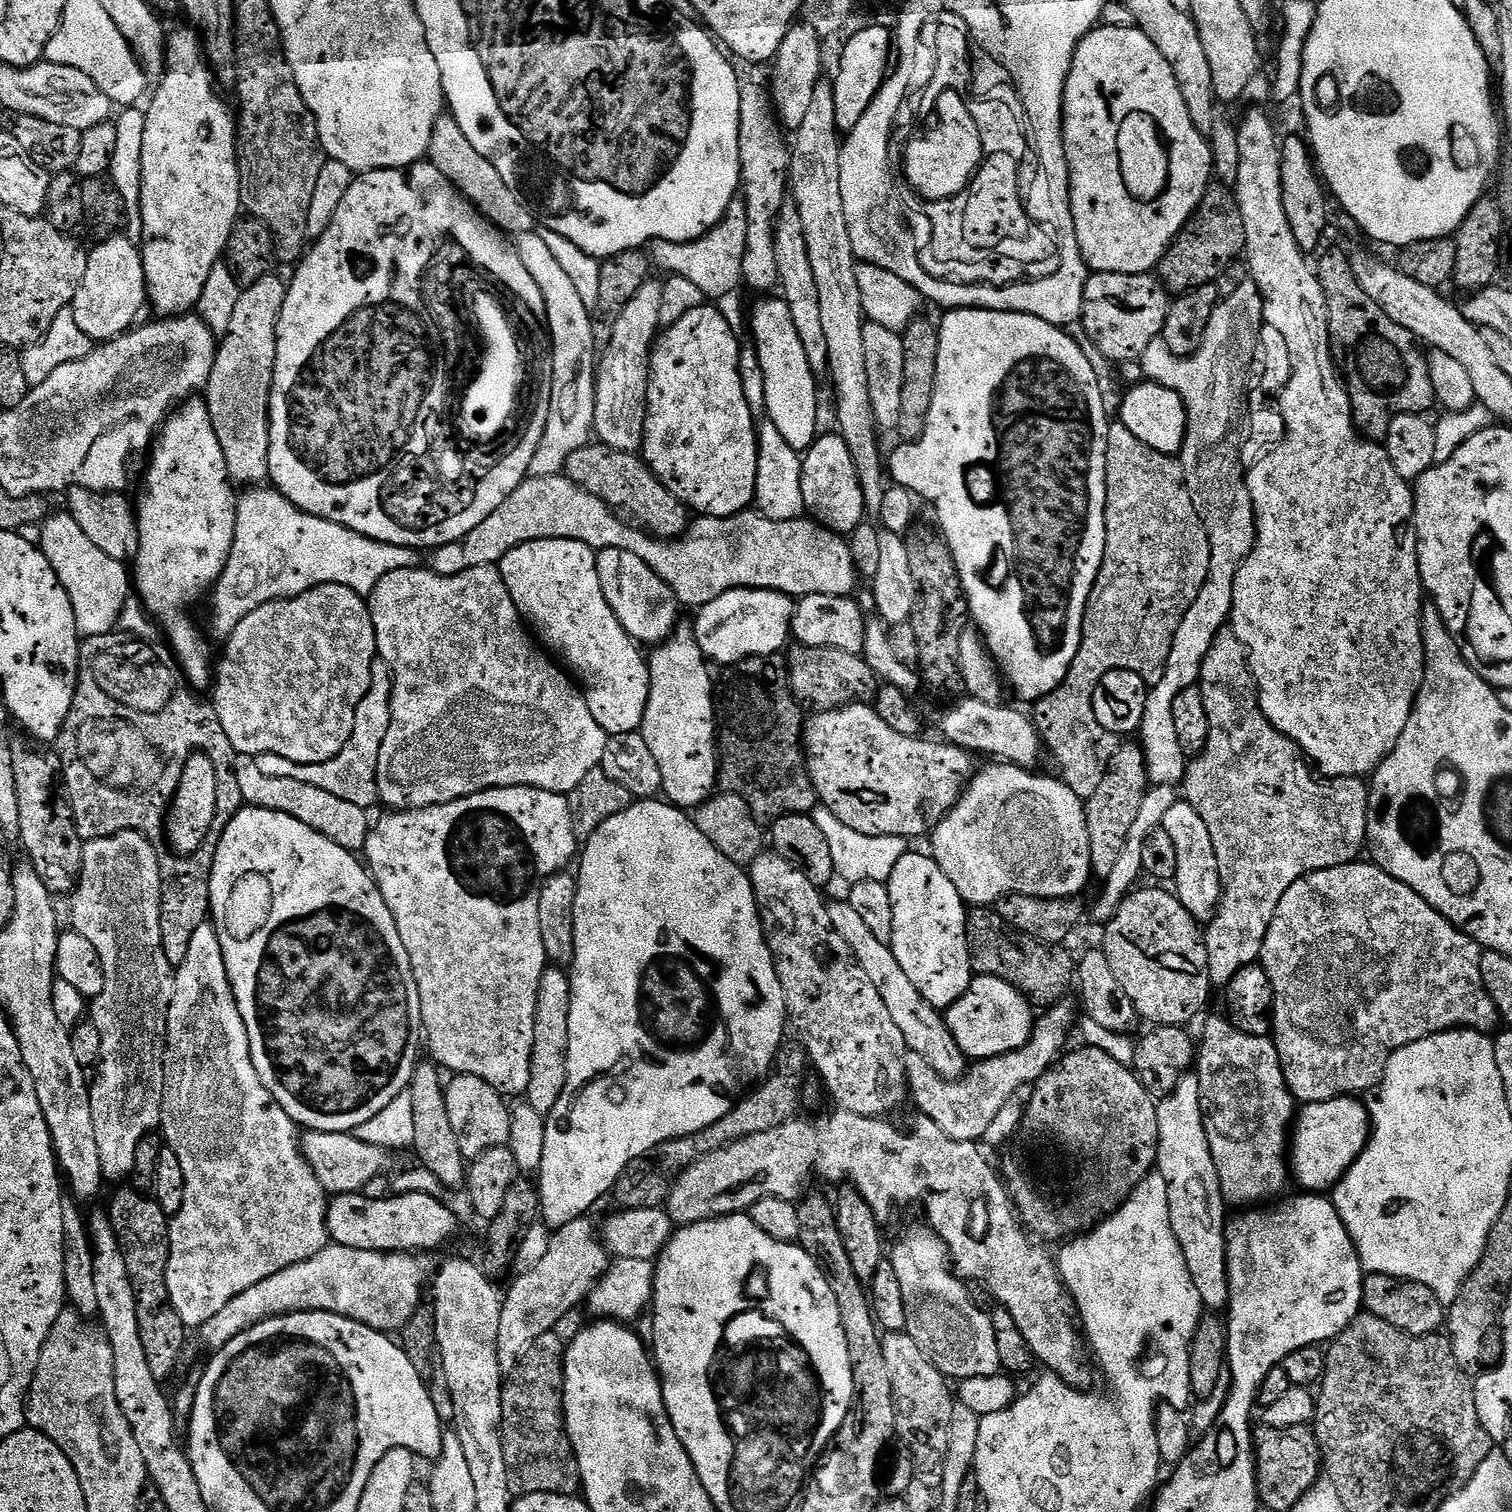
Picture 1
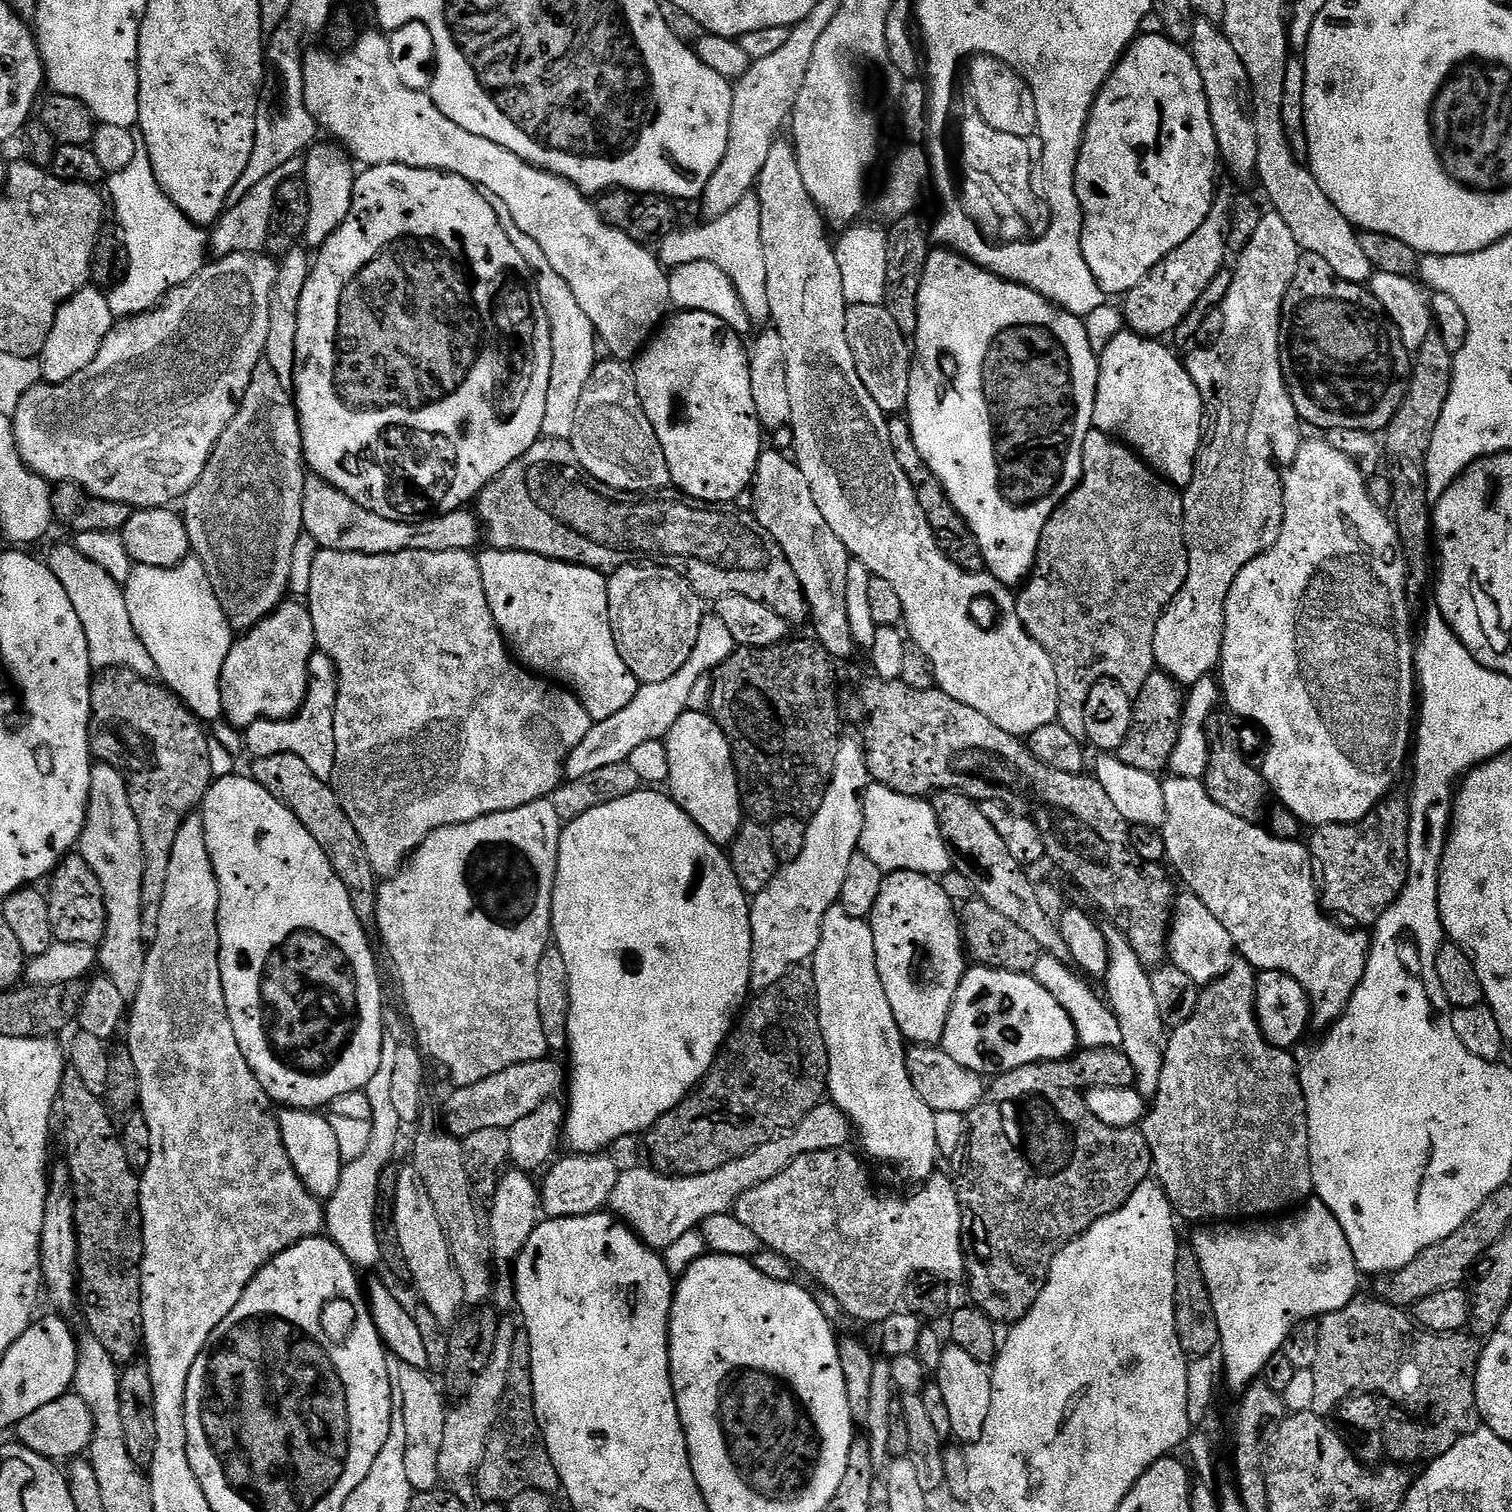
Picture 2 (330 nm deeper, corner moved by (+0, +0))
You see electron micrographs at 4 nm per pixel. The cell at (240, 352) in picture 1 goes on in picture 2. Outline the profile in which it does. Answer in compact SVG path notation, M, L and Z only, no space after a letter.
M262 362L254 370L254 374L250 378L250 386L246 386L246 390L239 397L234 418L230 422L230 426L226 426L226 430L222 432L222 438L218 438L218 442L206 462L206 470L202 470L202 478L198 478L198 482L194 482L192 489L182 498L182 505L184 504L182 515L191 551L194 553L195 559L202 562L208 580L212 583L214 594L218 598L222 610L228 615L228 625L232 627L233 633L249 632L255 624L265 620L278 605L285 603L287 596L284 595L289 595L290 566L294 562L294 546L298 546L298 538L305 535L304 523L302 522L302 494L304 493L305 479L304 443L300 433L300 415L296 412L293 393L290 391L289 385L284 384L282 378L278 378L278 374L274 374L274 370L267 362Z

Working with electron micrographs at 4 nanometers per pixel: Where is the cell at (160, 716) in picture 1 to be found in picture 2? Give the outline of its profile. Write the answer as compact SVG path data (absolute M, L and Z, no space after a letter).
M106 668L93 679L92 721L88 727L88 734L92 742L92 755L97 761L114 766L122 774L122 778L128 787L130 806L134 806L134 818L138 818L138 826L142 834L142 854L144 855L144 874L142 876L144 909L142 910L142 922L144 923L144 942L148 946L156 941L156 935L158 934L158 914L162 906L162 894L166 894L166 874L170 874L170 853L174 851L174 838L178 838L178 830L182 826L184 819L193 815L203 805L204 796L214 783L212 763L210 762L210 737L204 733L204 728L205 725L190 711L188 705L171 688L157 682L155 679L139 676L134 670L129 668Z

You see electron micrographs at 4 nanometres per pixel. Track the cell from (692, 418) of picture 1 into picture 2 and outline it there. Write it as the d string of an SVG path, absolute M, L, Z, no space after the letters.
M683 310L675 314L677 316L673 315L635 357L638 398L646 418L650 418L650 426L654 426L654 434L658 434L662 454L666 454L672 484L684 495L701 502L736 502L743 492L745 495L749 491L762 451L762 429L754 410L754 394L750 391L750 362L746 344L740 341L743 340L741 333L726 326L722 318L714 318L714 314Z

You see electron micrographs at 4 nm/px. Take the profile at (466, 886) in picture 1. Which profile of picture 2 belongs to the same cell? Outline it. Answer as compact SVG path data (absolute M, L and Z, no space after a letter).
M551 799L535 800L518 810L495 812L474 822L455 824L434 830L413 850L402 867L379 885L376 893L376 929L388 947L388 956L396 967L404 1004L416 1031L415 1043L428 1052L452 1075L452 1084L465 1088L490 1074L498 1074L515 1064L543 1060L549 1055L546 1034L542 1034L542 1018L538 1018L538 962L552 940L552 891L556 881L556 859L560 845L562 821L554 811Z

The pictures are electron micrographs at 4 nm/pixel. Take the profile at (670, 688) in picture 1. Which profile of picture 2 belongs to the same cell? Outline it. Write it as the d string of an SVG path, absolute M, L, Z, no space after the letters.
M689 710L680 715L678 722L674 722L674 726L664 740L664 745L666 758L670 760L666 788L676 805L700 827L702 834L706 834L706 838L710 838L721 846L731 845L742 823L742 805L740 783L736 780L736 767L732 764L732 751L728 745L728 739L724 736L724 731L716 725L716 721L707 711Z

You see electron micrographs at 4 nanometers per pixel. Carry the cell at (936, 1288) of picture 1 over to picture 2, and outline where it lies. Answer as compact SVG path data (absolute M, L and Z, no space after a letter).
M949 1343L940 1351L940 1361L934 1370L934 1382L942 1390L942 1395L946 1398L946 1410L950 1410L952 1436L961 1445L971 1446L975 1440L982 1438L982 1430L986 1426L986 1418L990 1414L992 1373L989 1365L978 1362L971 1354L966 1354L966 1350L962 1350L954 1343Z

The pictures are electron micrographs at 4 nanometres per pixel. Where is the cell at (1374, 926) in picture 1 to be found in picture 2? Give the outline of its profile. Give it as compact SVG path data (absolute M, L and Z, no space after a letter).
M1174 775L1167 779L1163 781L1166 812L1162 825L1167 863L1174 872L1176 867L1177 874L1188 887L1185 889L1197 896L1202 906L1226 926L1226 934L1230 934L1235 951L1253 969L1285 972L1290 978L1302 982L1308 1001L1312 1003L1311 1023L1315 1027L1317 1024L1320 1030L1331 1029L1362 982L1368 961L1369 933L1349 930L1326 915L1317 881L1316 884L1312 881L1314 861L1307 843L1299 844L1301 841L1296 838L1283 840L1267 827L1259 828L1259 823L1238 818L1238 814L1230 814L1230 810L1222 810L1222 806L1210 798L1201 781Z

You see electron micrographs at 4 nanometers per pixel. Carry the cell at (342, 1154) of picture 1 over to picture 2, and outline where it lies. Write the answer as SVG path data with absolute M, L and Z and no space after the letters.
M545 1058L534 1062L522 1062L502 1070L498 1074L490 1074L490 1078L482 1078L482 1082L474 1082L465 1088L456 1086L451 1090L448 1101L444 1104L443 1127L457 1138L474 1134L474 1130L490 1130L503 1128L507 1130L521 1118L526 1118L533 1110L538 1110L542 1102L559 1097L560 1087L565 1087L566 1072L555 1064L555 1059Z

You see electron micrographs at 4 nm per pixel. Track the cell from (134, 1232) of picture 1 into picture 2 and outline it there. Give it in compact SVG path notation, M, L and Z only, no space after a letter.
M71 1066L65 1067L64 1077L60 1083L60 1098L58 1101L59 1111L62 1113L64 1111L64 1144L68 1147L68 1160L66 1160L66 1166L72 1174L72 1192L76 1195L76 1209L74 1210L74 1218L76 1219L76 1237L78 1238L78 1258L76 1263L78 1265L78 1300L82 1305L82 1312L84 1308L84 1318L88 1322L87 1331L94 1337L98 1338L98 1342L102 1342L102 1346L106 1346L106 1350L110 1354L110 1358L114 1358L114 1362L118 1366L127 1366L137 1359L136 1355L141 1355L142 1352L142 1341L144 1338L144 1323L142 1322L142 1278L140 1277L140 1263L144 1257L144 1223L142 1222L142 1214L140 1213L140 1176L138 1173L130 1166L130 1162L126 1162L126 1150L122 1146L120 1141L120 1134L118 1131L118 1124L115 1124L112 1119L114 1119L113 1113L110 1111L107 1103L101 1097L94 1094L94 1090L90 1090L86 1087L86 1082L82 1082L82 1078L78 1075L78 1070L74 1070Z

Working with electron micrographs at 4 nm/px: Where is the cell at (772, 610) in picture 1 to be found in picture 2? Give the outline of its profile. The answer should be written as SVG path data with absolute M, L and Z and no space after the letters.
M706 614L698 626L694 650L690 650L690 658L686 658L682 670L678 670L676 676L666 678L666 682L641 684L626 710L618 710L614 718L595 721L586 738L582 738L578 746L574 746L572 753L564 761L563 775L569 780L583 778L593 770L599 770L601 766L627 762L630 754L634 754L634 749L642 746L642 742L664 740L674 722L678 722L680 715L689 711L691 704L688 703L692 700L692 691L695 690L696 683L704 675L705 679L722 662L726 662L726 658L730 658L730 654L736 651L737 647L734 638L730 638L730 630L722 626L720 619L715 614Z

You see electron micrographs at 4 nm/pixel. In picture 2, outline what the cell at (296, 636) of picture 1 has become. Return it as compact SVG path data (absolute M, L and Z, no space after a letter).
M285 602L278 605L262 622L254 625L233 643L230 654L222 666L220 693L224 707L223 719L229 720L237 730L249 728L256 720L286 720L296 715L304 705L308 693L310 658L317 655L314 622L303 603Z

